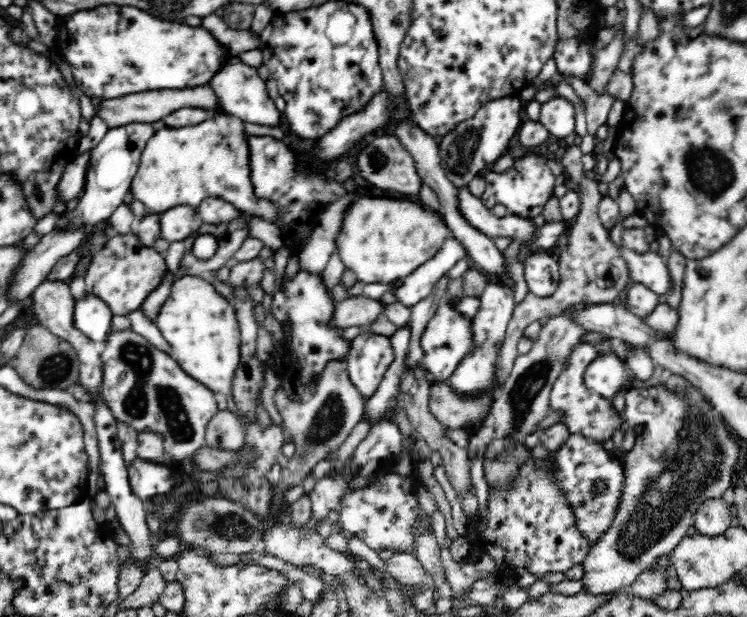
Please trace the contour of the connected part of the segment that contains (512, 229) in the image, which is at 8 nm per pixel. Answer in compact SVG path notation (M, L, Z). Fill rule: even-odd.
M461 187L459 190L460 208L464 218L476 229L491 239L497 237L514 237L522 245L533 244L538 229L533 219L520 218L520 215L505 213L500 217L493 214L480 197L472 195L468 187Z

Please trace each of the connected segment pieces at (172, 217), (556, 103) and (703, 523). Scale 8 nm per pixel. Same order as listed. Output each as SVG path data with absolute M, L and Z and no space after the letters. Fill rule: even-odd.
M175 206L161 213L161 238L171 241L183 241L196 234L203 225L197 207Z
M556 97L541 106L539 121L551 135L565 141L575 134L575 116L574 105L567 98Z
M709 499L696 510L692 518L692 526L695 527L696 534L715 537L724 535L730 528L730 506L723 499Z

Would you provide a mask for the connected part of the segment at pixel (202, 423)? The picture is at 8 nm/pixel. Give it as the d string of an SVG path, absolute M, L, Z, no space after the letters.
M112 331L103 350L103 378L100 395L117 421L140 431L160 436L165 453L176 461L195 456L196 450L206 447L205 433L210 419L220 411L215 392L199 380L190 378L166 352L160 352L146 337L134 331Z

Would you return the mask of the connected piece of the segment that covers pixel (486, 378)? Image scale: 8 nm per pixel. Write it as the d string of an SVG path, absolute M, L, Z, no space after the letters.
M490 278L479 301L480 306L478 312L476 316L470 319L470 331L472 331L472 341L474 341L474 344L470 346L470 352L466 356L462 356L462 360L458 362L458 366L454 368L454 372L446 378L445 382L460 397L486 399L488 406L491 406L495 392L500 388L499 384L503 384L504 382L504 380L499 378L499 374L497 374L497 360L504 342L504 337L506 336L508 323L516 306L513 284L510 282L506 283L502 279Z

